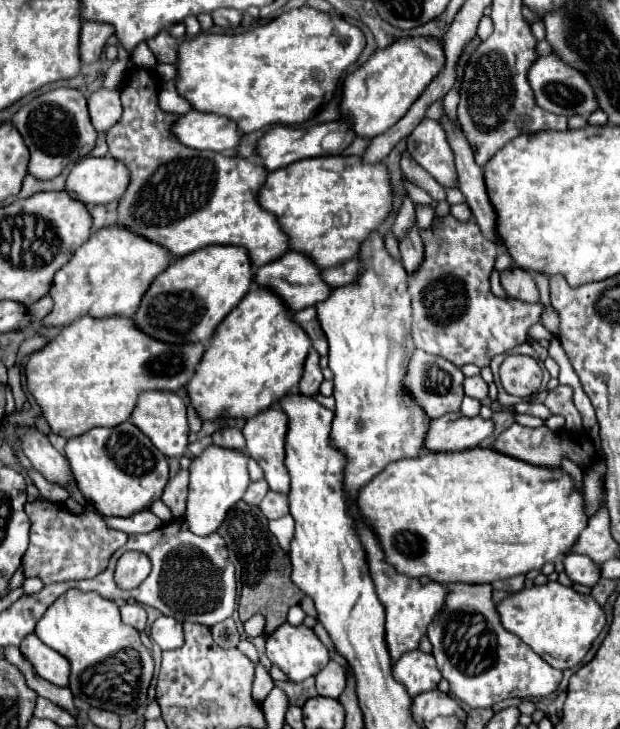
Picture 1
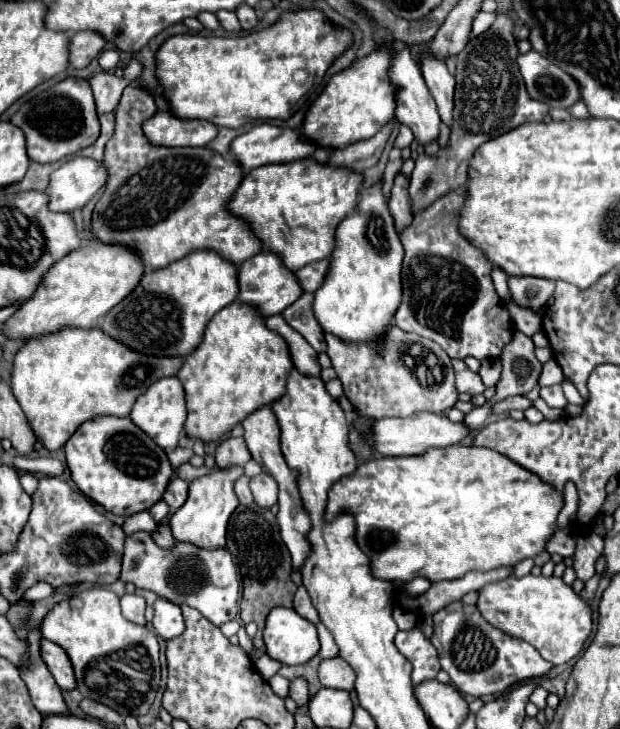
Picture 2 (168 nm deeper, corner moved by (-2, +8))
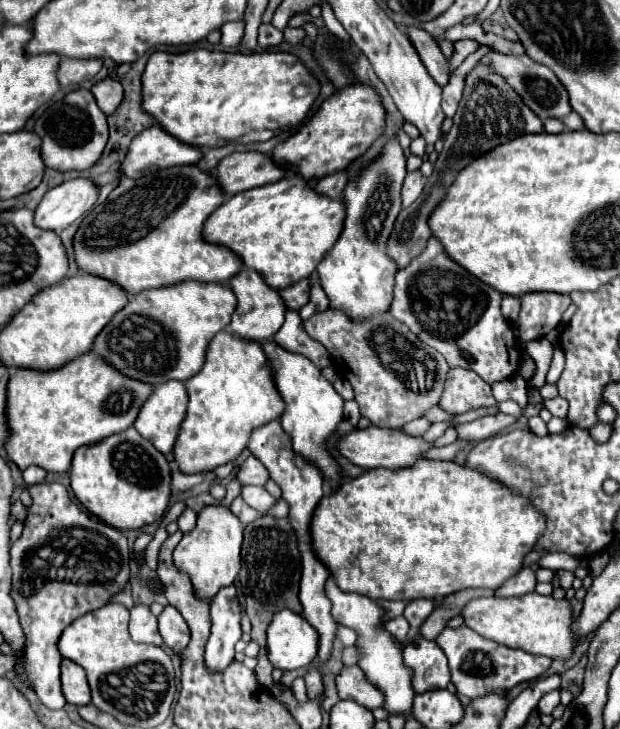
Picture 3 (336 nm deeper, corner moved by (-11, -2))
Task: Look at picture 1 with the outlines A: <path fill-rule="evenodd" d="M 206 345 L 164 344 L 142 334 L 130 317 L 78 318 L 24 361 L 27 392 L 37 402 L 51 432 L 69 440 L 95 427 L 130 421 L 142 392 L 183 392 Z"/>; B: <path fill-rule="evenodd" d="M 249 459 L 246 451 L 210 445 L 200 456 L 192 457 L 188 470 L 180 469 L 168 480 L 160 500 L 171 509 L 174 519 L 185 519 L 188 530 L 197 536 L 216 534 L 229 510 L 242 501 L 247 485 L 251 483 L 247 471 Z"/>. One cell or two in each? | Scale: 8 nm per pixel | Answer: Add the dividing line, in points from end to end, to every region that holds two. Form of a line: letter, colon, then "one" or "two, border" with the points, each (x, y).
A: one
B: two, border (188, 470), (189, 481), (183, 514), (184, 518)

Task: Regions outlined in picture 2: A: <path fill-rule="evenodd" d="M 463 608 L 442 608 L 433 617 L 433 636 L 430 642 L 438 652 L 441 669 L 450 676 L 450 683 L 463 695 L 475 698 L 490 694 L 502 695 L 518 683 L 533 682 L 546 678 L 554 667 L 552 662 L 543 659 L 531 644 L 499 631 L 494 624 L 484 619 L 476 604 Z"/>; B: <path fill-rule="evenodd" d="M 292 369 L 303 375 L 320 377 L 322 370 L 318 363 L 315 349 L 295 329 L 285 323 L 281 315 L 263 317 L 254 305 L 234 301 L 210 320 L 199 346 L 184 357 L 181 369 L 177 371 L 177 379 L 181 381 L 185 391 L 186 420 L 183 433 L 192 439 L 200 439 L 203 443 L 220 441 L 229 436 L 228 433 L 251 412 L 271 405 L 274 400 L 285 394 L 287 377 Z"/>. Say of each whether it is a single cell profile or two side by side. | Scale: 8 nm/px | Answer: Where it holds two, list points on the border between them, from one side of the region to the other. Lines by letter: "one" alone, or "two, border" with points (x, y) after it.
A: one
B: two, border (266, 317), (266, 324), (274, 329), (286, 342), (294, 368)

